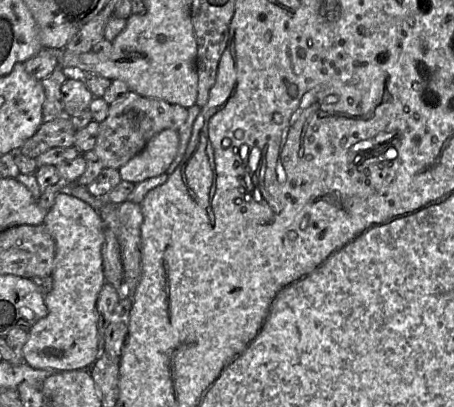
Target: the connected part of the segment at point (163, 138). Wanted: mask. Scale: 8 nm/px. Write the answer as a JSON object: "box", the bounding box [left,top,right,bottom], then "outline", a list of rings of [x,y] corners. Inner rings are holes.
{"box":[118,130,178,184],"outline":[[[162,130],[147,142],[142,151],[118,169],[121,179],[137,184],[166,173],[178,147],[178,131]]]}

